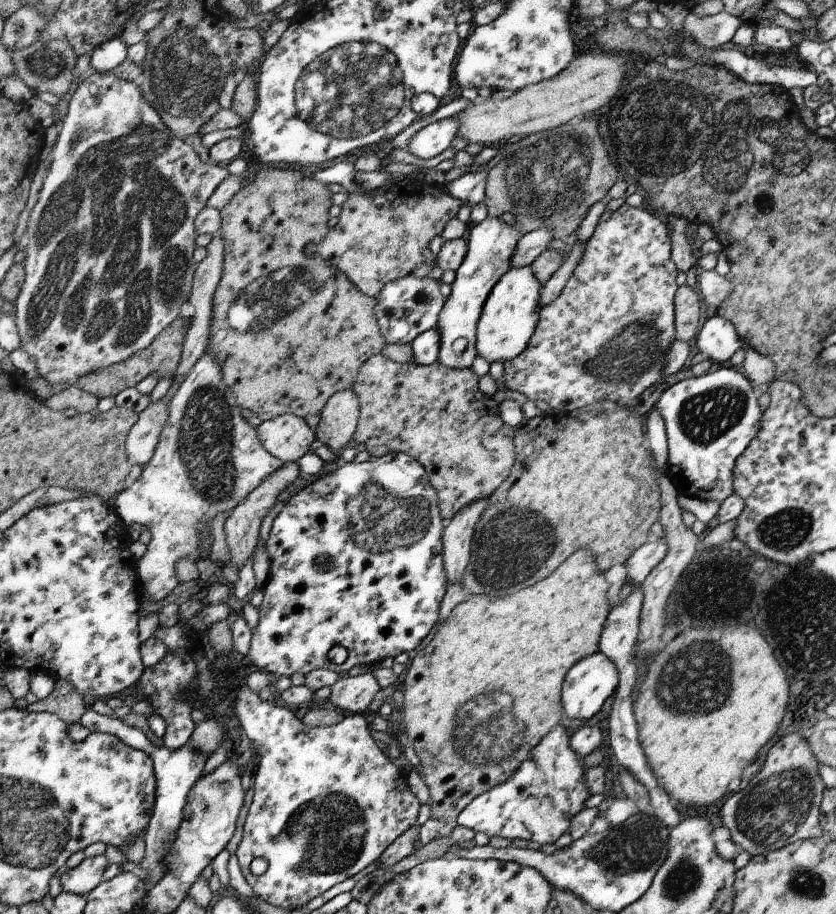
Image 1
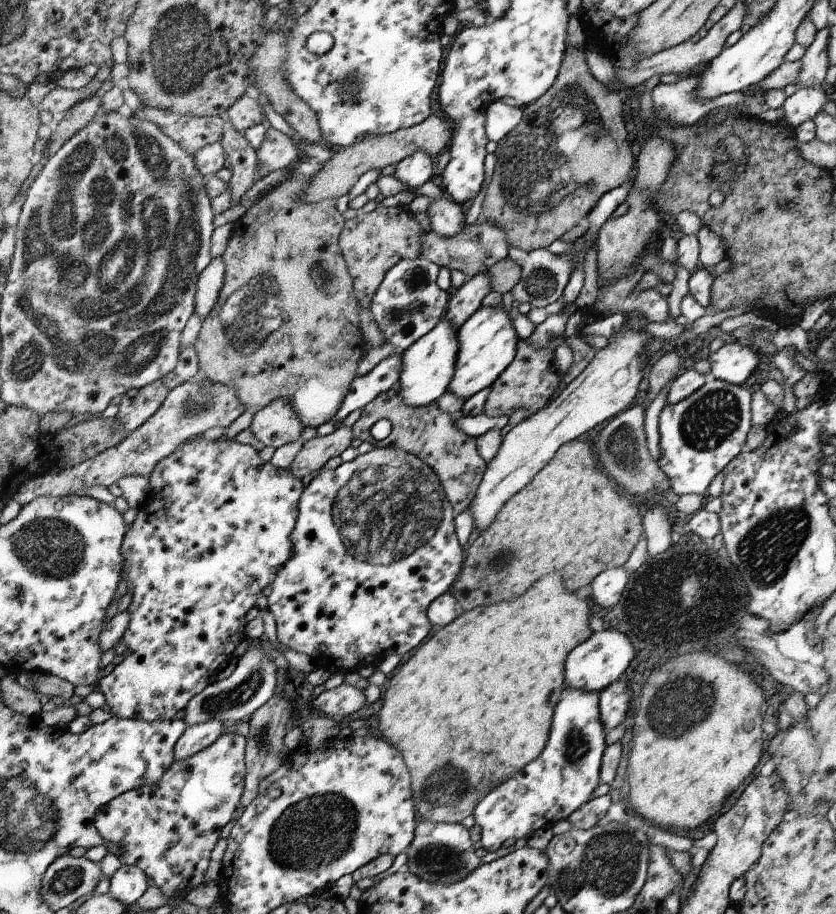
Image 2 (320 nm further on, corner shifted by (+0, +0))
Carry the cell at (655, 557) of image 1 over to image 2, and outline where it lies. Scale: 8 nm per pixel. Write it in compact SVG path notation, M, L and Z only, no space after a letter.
M623 566L601 572L590 584L592 593L589 598L594 600L598 607L605 609L613 607L622 598L629 574Z

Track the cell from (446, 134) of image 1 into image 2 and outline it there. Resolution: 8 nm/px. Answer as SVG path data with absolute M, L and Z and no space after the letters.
M422 151L402 159L400 163L395 163L396 171L393 179L398 179L408 189L415 189L430 180L432 176L432 160L428 153Z

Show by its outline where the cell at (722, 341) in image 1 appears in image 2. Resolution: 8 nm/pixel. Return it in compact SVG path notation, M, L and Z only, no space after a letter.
M726 343L720 350L710 353L711 372L708 378L720 379L735 385L744 384L760 362L758 354L747 343Z

